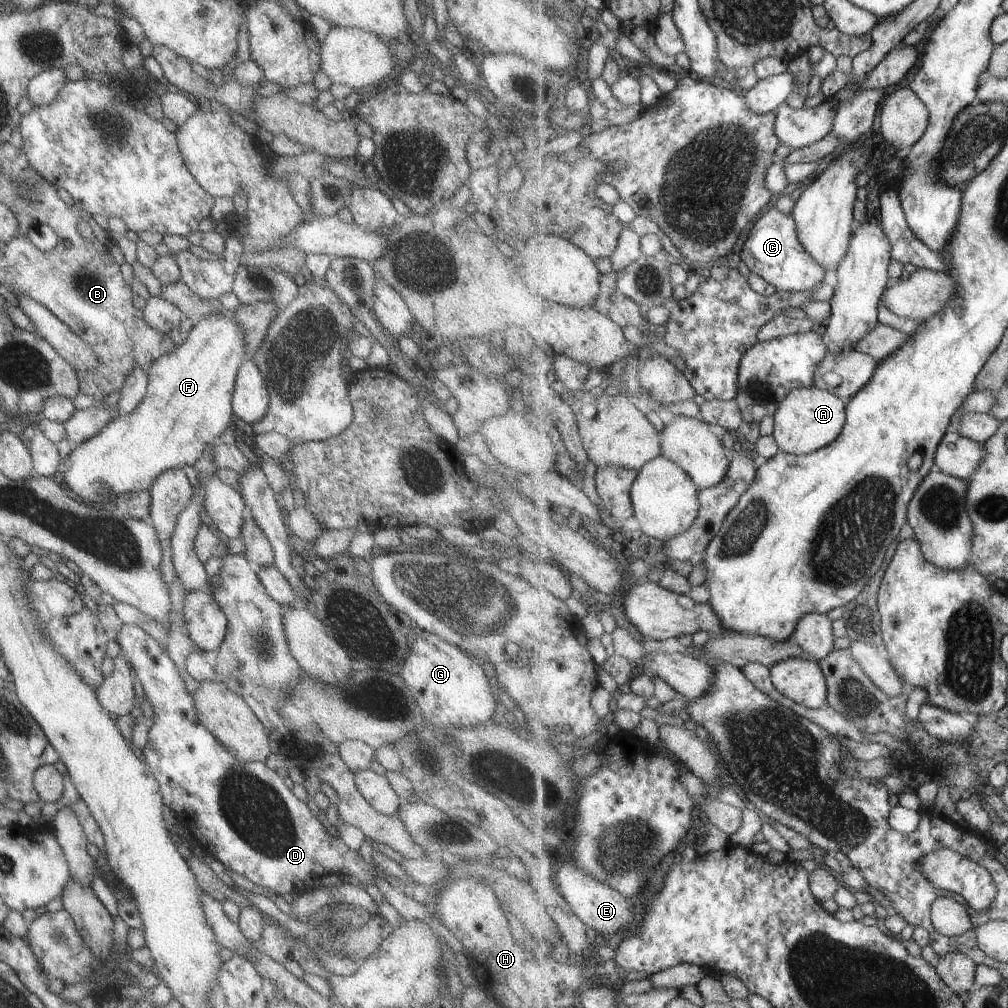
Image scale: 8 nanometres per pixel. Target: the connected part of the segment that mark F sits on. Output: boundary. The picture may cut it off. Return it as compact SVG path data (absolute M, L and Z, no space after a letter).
M221 310L193 323L183 342L168 354L151 363L146 372L146 393L137 408L126 415L111 419L95 436L78 444L69 454L69 467L62 472L65 486L85 502L113 502L116 496L142 491L163 471L192 466L204 451L231 423L231 393L234 378L243 360L247 360L242 332L232 321L232 314Z

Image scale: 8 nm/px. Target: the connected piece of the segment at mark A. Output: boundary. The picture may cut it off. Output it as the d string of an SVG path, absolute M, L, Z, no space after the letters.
M815 385L792 390L773 418L773 436L781 451L806 455L831 444L844 430L846 405L847 401L840 396Z

